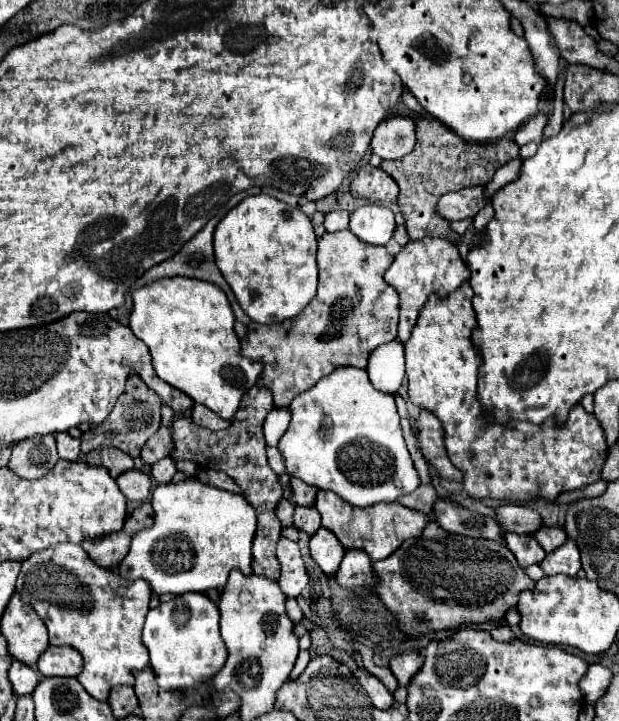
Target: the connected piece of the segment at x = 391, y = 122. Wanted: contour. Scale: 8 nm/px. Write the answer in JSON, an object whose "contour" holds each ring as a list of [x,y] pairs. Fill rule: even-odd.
{"contour":[[[392,116],[374,130],[374,138],[370,142],[370,148],[374,154],[386,160],[404,158],[412,152],[416,144],[414,136],[414,120],[404,116]]]}

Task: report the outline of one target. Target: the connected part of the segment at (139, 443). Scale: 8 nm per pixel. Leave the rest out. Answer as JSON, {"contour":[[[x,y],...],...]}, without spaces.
{"contour":[[[130,374],[126,382],[126,390],[118,396],[116,406],[108,414],[108,418],[98,426],[90,426],[90,430],[82,436],[84,454],[100,446],[112,446],[112,448],[120,448],[132,458],[140,456],[140,450],[146,444],[146,440],[160,428],[160,404],[162,404],[160,396],[152,392],[138,374]]]}

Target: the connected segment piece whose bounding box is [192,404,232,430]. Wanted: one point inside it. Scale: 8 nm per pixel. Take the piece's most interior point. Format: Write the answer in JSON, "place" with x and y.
{"place":[202,416]}

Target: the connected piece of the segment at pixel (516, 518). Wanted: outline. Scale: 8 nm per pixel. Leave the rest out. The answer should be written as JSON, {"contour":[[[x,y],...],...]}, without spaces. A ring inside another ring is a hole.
{"contour":[[[526,504],[500,506],[496,520],[500,522],[500,526],[504,526],[504,532],[516,532],[516,534],[532,534],[540,526],[544,526],[542,516]]]}

